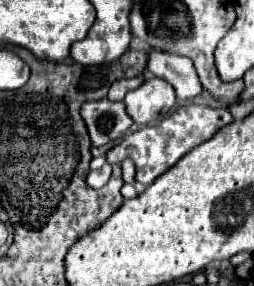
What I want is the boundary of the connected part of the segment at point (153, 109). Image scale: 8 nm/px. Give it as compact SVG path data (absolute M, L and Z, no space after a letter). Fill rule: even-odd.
M144 75L144 83L138 89L126 93L124 105L128 115L138 125L148 125L160 117L164 117L174 105L174 89L154 75Z

